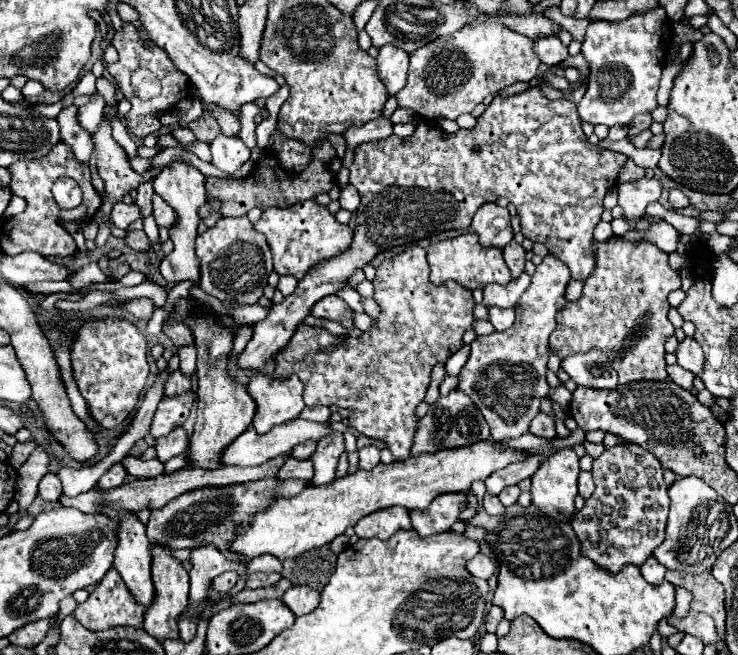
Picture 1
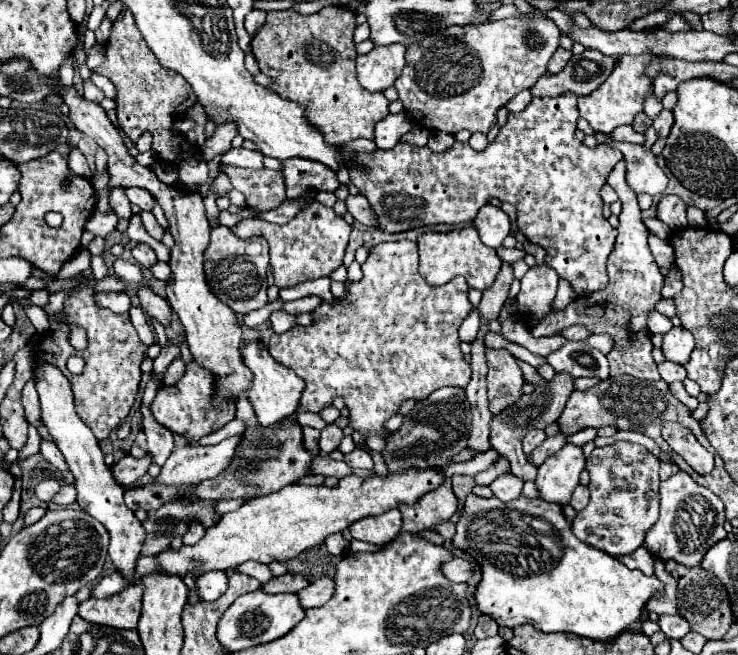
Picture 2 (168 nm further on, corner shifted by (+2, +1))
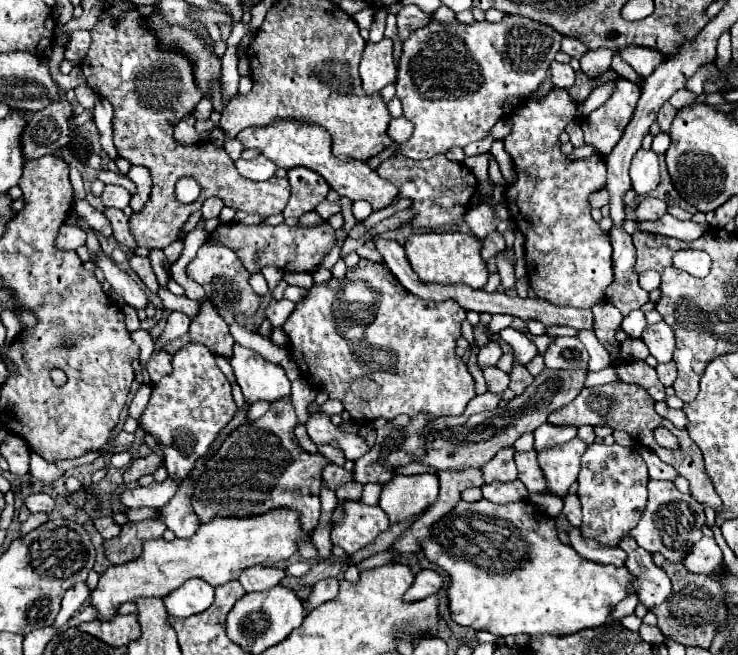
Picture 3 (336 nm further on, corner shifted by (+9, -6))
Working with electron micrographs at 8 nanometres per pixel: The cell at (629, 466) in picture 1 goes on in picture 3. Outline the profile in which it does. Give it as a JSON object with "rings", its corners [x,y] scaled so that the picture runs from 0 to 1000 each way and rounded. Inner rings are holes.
{"rings":[[[802,678],[789,696],[783,727],[783,760],[789,766],[786,812],[791,821],[808,824],[816,834],[837,837],[840,824],[854,815],[870,791],[878,766],[878,715],[870,696],[851,681],[840,678]]]}

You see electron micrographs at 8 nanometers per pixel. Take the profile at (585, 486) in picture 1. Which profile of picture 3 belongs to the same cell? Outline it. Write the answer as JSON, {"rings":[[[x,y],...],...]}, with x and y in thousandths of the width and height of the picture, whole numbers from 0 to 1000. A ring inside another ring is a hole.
{"rings":[[[780,754],[764,757],[764,779],[762,779],[762,785],[772,794],[775,803],[780,803],[780,806],[786,803],[786,797],[789,797],[789,782],[786,782],[786,763],[783,763]]]}

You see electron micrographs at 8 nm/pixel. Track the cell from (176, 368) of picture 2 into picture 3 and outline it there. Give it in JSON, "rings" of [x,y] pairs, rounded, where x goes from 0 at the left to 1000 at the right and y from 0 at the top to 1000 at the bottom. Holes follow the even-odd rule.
{"rings":[[[222,534],[209,537],[201,559],[198,559],[198,568],[209,586],[217,583],[228,568],[233,568],[233,544],[228,544]]]}

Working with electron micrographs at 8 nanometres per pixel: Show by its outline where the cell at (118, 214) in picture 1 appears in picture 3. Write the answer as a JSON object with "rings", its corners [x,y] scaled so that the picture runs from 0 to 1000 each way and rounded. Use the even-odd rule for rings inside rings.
{"rings":[[[87,342],[87,348],[81,348],[81,360],[79,360],[79,379],[89,379],[89,382],[103,382],[106,376],[111,376],[117,369],[117,351],[111,351],[106,342]]]}

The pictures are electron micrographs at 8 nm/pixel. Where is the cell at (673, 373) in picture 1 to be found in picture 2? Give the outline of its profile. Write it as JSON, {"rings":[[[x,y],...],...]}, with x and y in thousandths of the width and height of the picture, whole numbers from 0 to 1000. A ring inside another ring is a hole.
{"rings":[[[898,551],[898,554],[893,554],[893,569],[896,569],[896,579],[904,582],[904,585],[925,582],[925,579],[931,576],[928,560],[920,557],[920,554],[909,554],[909,551]]]}

